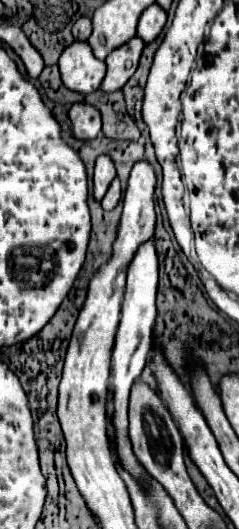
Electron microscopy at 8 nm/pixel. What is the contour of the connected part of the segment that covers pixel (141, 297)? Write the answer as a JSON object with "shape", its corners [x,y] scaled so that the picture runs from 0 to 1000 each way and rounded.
{"shape":[[[632,450],[615,461],[598,461],[598,469],[582,469],[582,476],[556,484],[556,491],[540,499],[506,609],[490,620],[481,658],[473,658],[473,749],[481,749],[473,790],[481,790],[490,832],[498,832],[498,862],[515,870],[515,881],[582,907],[590,907],[598,888],[548,851],[548,836],[531,824],[531,760],[540,760],[548,726],[598,703],[623,662],[632,662],[632,631],[640,631],[640,612],[649,612],[649,597],[657,597],[657,578],[649,578],[657,533],[665,533],[665,495],[657,495],[657,476],[649,476],[649,450]]]}

